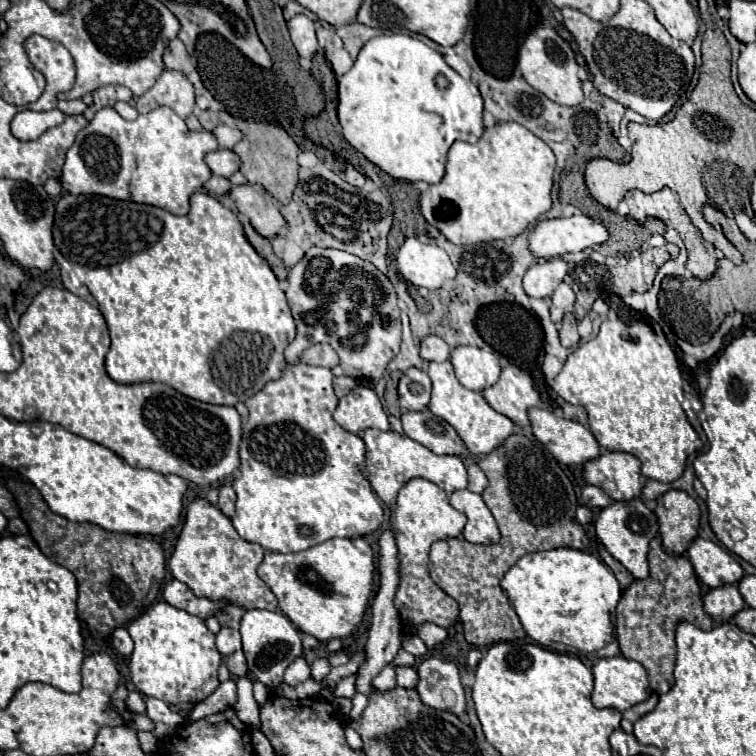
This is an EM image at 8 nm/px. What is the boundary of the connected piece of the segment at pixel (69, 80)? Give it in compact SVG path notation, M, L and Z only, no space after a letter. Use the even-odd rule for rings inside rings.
M38 34L24 42L24 50L32 66L46 78L44 94L38 98L38 102L26 104L24 110L44 108L46 112L56 108L58 92L66 92L74 84L74 60L70 52L62 44L56 44Z

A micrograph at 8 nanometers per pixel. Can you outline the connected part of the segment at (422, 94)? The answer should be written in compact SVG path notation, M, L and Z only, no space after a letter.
M408 34L376 36L362 46L354 66L338 80L337 115L344 138L360 154L392 178L408 182L424 180L428 184L438 184L444 176L448 148L456 140L474 144L484 132L478 86L454 72L440 52Z

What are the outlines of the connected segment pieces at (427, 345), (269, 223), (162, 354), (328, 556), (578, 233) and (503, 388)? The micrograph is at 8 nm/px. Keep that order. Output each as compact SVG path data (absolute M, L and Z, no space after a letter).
M428 336L420 342L420 356L424 360L434 360L434 362L446 362L452 354L452 348L438 336Z
M246 184L246 186L234 186L230 190L230 196L234 198L238 212L248 216L250 224L260 232L264 238L272 240L286 230L286 220L280 214L276 200L258 184Z
M194 192L190 198L190 212L186 216L170 214L156 206L136 204L136 202L124 202L114 200L106 196L74 196L74 194L62 194L56 202L56 216L54 216L54 246L58 250L56 262L62 272L62 284L72 294L84 298L92 306L96 306L102 316L106 318L108 332L112 338L110 350L106 354L106 372L108 376L118 384L136 384L136 382L164 382L178 390L180 394L208 402L208 404L224 404L234 406L238 402L246 402L250 396L260 392L266 382L280 378L284 362L284 350L296 336L294 318L290 314L290 308L286 304L286 296L278 286L278 280L274 272L270 270L268 262L250 246L242 232L242 224L238 216L224 208L214 196L206 192Z
M364 536L356 538L332 538L314 548L296 554L274 554L266 552L264 562L258 568L260 580L268 584L278 600L280 612L302 632L318 638L318 642L328 642L334 638L350 636L358 624L364 620L368 600L372 596L372 580L374 580L374 550L366 542Z
M584 214L542 220L528 236L528 248L538 258L554 258L566 252L596 248L608 240L606 228Z
M506 366L500 380L482 392L486 402L500 414L508 416L518 426L528 426L528 408L536 408L540 394L532 378L518 366Z

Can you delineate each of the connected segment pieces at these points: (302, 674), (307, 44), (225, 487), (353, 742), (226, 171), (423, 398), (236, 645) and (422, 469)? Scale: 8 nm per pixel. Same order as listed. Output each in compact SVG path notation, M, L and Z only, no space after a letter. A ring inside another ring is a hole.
M304 658L294 660L294 662L288 666L286 674L284 674L284 682L286 682L288 686L298 686L298 684L302 684L302 682L308 680L308 678L310 678L310 666L306 664Z
M298 14L288 22L288 30L290 30L290 38L292 38L292 44L294 44L296 52L302 58L312 58L318 50L314 22L308 16Z
M222 484L222 486L220 486L218 508L224 512L224 516L228 516L228 518L234 516L234 502L236 502L236 492L232 490L230 484Z
M346 722L346 724L344 724L344 736L346 736L348 744L350 744L354 750L362 750L362 740L360 740L358 732L350 726L350 722Z
M216 150L206 156L206 164L216 176L230 178L240 168L240 158L232 150Z
M408 368L398 384L402 410L422 410L430 402L430 378L420 368Z
M222 628L216 634L216 648L218 652L226 658L236 650L242 650L242 642L240 642L240 632L232 630L232 628Z
M364 430L360 434L360 438L366 444L366 474L368 480L372 482L374 492L378 494L378 498L386 504L392 506L396 500L398 490L412 478L426 478L430 482L434 482L436 486L440 486L446 494L452 494L454 490L462 490L468 486L468 474L466 474L466 466L458 456L440 456L434 454L432 450L424 448L422 444L414 442L412 438L408 438L406 434L398 434L398 432L380 432L380 430Z

